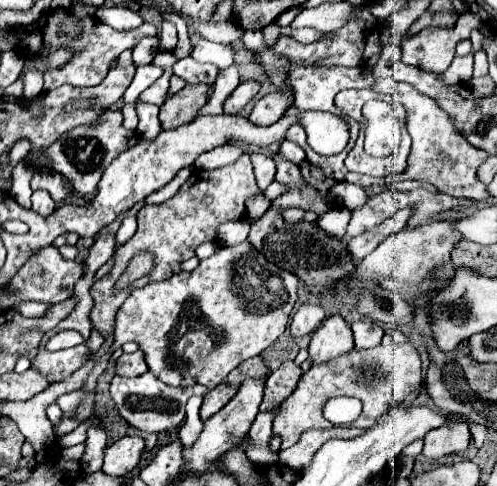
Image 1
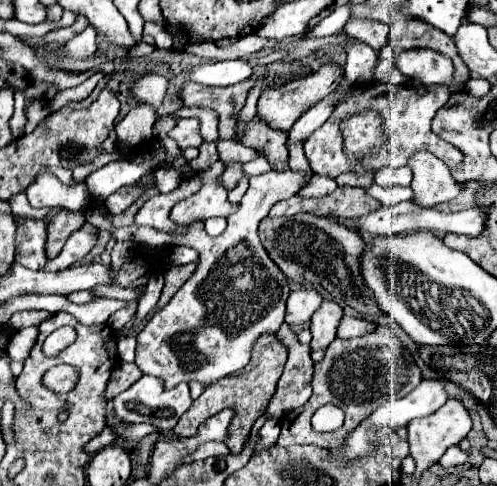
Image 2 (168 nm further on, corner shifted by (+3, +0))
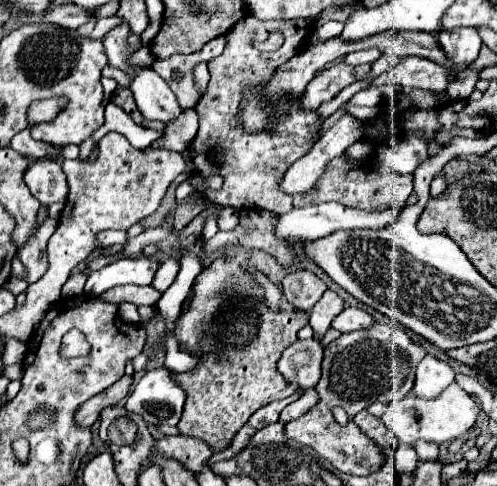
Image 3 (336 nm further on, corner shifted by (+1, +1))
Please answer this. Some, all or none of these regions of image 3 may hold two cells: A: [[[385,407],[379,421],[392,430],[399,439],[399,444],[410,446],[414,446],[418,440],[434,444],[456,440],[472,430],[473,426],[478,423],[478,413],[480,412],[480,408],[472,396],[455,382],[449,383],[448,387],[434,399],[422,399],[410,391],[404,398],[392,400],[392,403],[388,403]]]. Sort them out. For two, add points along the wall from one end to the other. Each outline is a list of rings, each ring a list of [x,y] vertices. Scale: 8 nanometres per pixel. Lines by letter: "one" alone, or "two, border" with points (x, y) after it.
A: one

